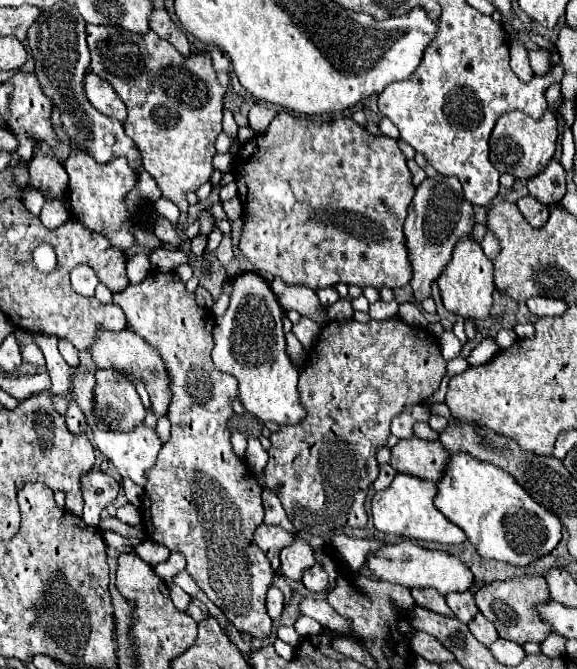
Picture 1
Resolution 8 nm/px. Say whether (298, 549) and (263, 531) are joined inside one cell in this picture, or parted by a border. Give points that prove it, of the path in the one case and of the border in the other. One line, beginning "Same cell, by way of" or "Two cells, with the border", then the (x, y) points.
Two cells, with the border (279, 572), (281, 568), (281, 550), (283, 550), (285, 546), (289, 546), (289, 544), (292, 542), (292, 539), (294, 539), (294, 534)

